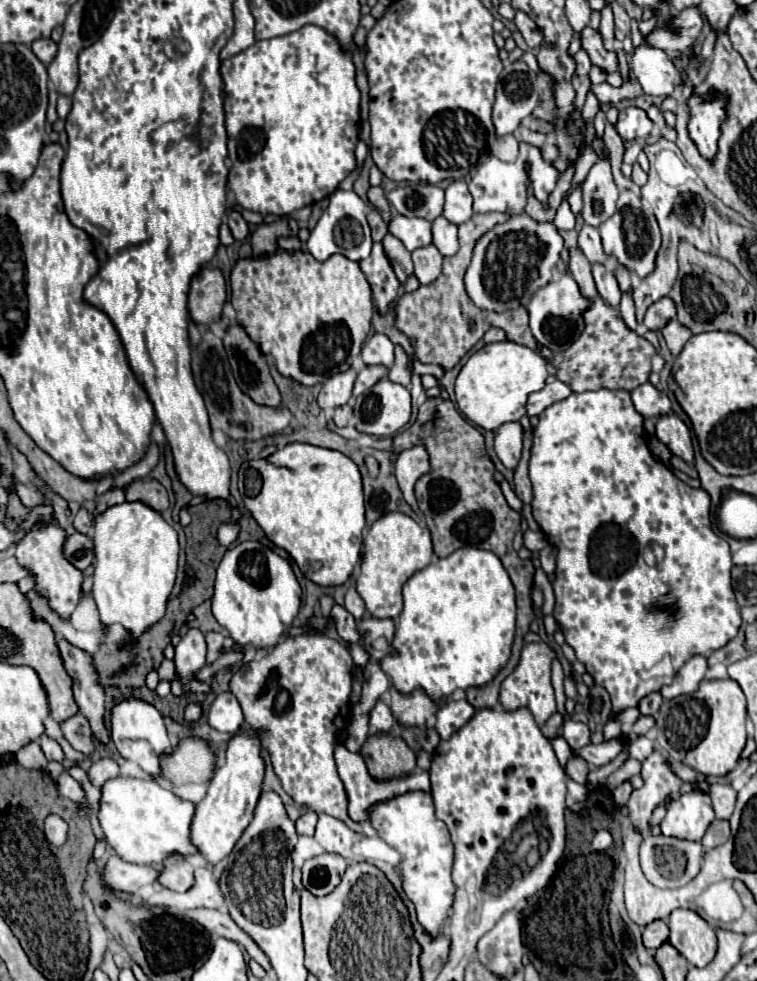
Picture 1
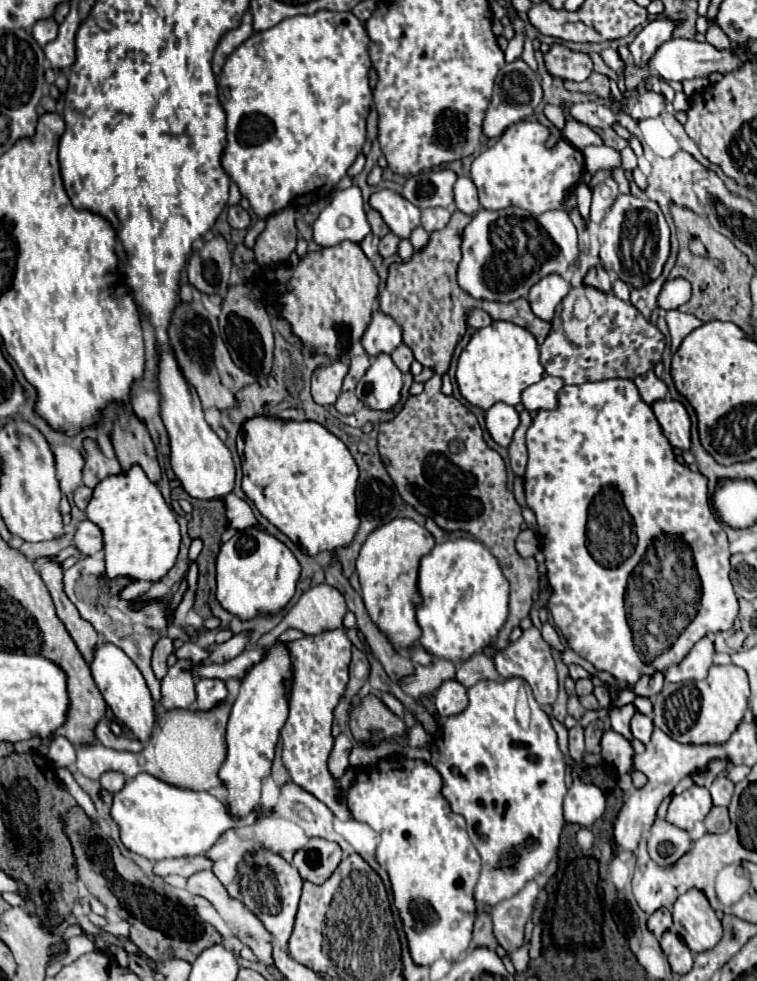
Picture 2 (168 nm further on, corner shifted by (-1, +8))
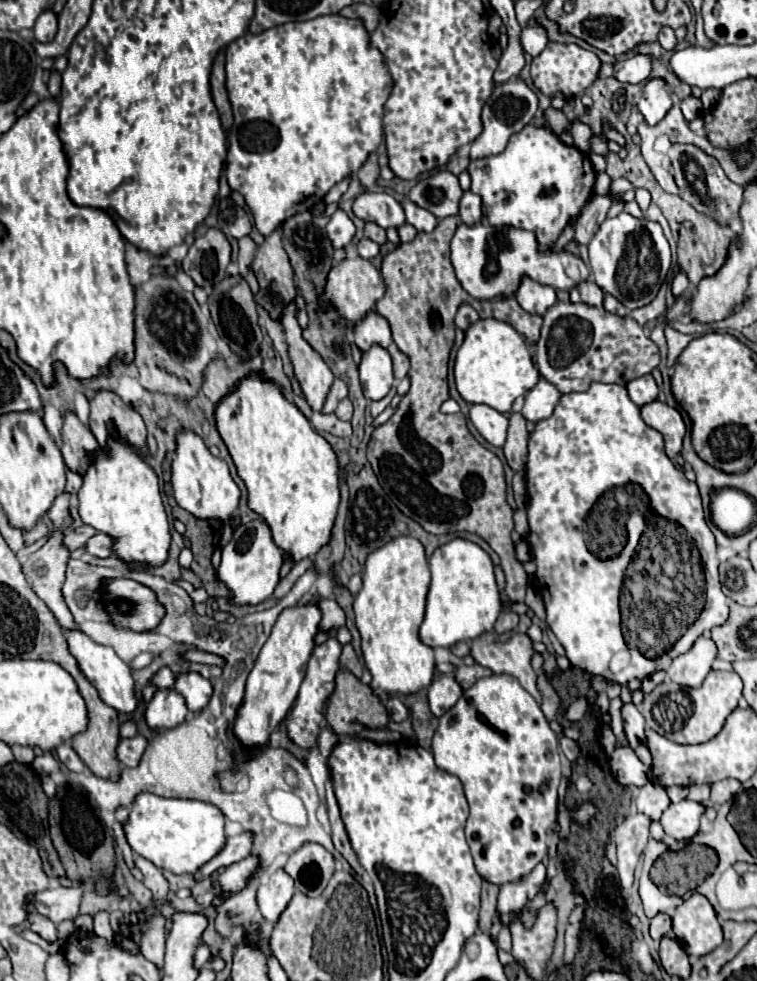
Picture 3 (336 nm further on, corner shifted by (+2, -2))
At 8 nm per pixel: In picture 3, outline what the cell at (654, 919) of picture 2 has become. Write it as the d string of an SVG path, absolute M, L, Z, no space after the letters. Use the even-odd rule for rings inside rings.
M694 893L692 897L688 897L674 913L674 917L670 919L666 913L658 913L652 923L650 923L650 935L652 939L662 939L664 935L670 935L670 931L674 931L676 935L676 941L682 943L684 951L692 957L702 957L702 955L708 955L710 951L714 951L720 943L722 943L722 927L716 919L716 913L710 905L710 901L700 895L700 893Z

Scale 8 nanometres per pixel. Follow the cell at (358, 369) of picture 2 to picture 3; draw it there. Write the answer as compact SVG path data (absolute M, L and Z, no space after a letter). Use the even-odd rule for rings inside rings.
M334 379L332 387L330 387L330 391L328 391L326 403L324 403L324 407L322 407L322 413L334 413L336 405L338 405L344 397L348 397L348 387L346 387L346 383L342 383L342 379Z

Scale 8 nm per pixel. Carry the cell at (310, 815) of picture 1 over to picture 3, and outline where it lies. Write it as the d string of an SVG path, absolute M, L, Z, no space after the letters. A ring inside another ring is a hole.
M140 793L136 797L130 819L124 825L124 833L134 853L174 875L196 873L226 845L224 815L218 807L204 801L166 799L154 793Z

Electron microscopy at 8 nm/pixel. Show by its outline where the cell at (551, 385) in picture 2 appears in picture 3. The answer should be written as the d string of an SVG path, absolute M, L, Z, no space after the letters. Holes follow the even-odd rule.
M538 379L538 383L526 393L524 397L524 407L522 407L522 415L532 421L532 423L538 423L542 419L548 419L560 399L560 391L548 383L546 379Z

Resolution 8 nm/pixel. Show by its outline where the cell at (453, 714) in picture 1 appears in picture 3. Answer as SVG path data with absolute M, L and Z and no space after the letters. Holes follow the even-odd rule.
M436 673L430 687L428 687L428 703L430 703L430 711L440 717L444 715L462 695L462 687L460 683L452 677L452 675L444 675L444 673Z

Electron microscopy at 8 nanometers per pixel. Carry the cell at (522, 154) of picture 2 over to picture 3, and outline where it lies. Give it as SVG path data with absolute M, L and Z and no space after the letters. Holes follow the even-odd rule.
M526 125L522 131L514 133L502 153L470 161L468 171L472 177L470 189L482 197L482 211L484 211L484 217L488 219L488 223L494 227L510 225L510 227L532 231L536 235L540 251L546 251L546 247L556 243L556 239L560 237L564 227L570 225L572 219L580 217L584 205L592 197L592 187L596 181L596 171L594 171L588 155L584 155L574 145L562 143L552 133L552 129L534 127L534 125Z

